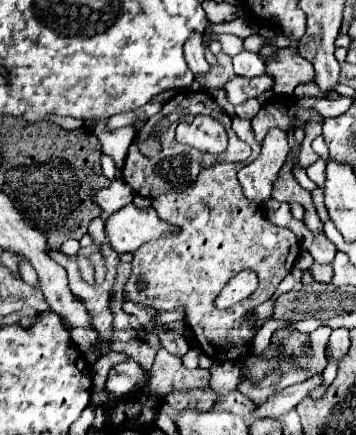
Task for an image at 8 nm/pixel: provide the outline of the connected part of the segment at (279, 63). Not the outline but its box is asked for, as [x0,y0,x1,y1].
[267,47,315,95]

